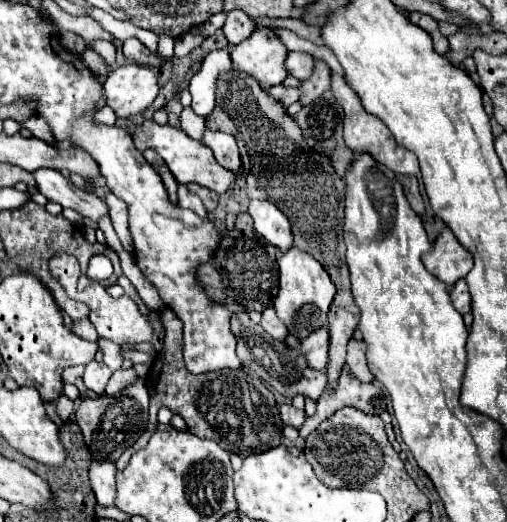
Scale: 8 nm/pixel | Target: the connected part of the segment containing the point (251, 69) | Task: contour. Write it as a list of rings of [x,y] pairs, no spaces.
[[[269,28],[255,30],[247,40],[231,48],[231,60],[237,70],[257,78],[261,86],[277,86],[287,78],[287,48]]]

